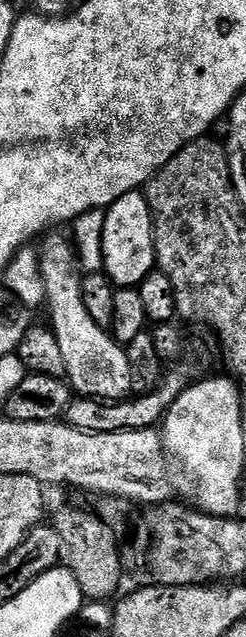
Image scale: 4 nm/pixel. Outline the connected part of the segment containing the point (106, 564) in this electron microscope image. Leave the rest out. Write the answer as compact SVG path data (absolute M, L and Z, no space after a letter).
M88 509L62 510L54 520L54 528L62 539L60 555L63 568L71 571L74 579L78 579L82 595L92 603L104 603L115 598L121 592L120 576L124 573L120 566L120 545L116 542L117 530L106 524L99 512L92 510L91 513Z

